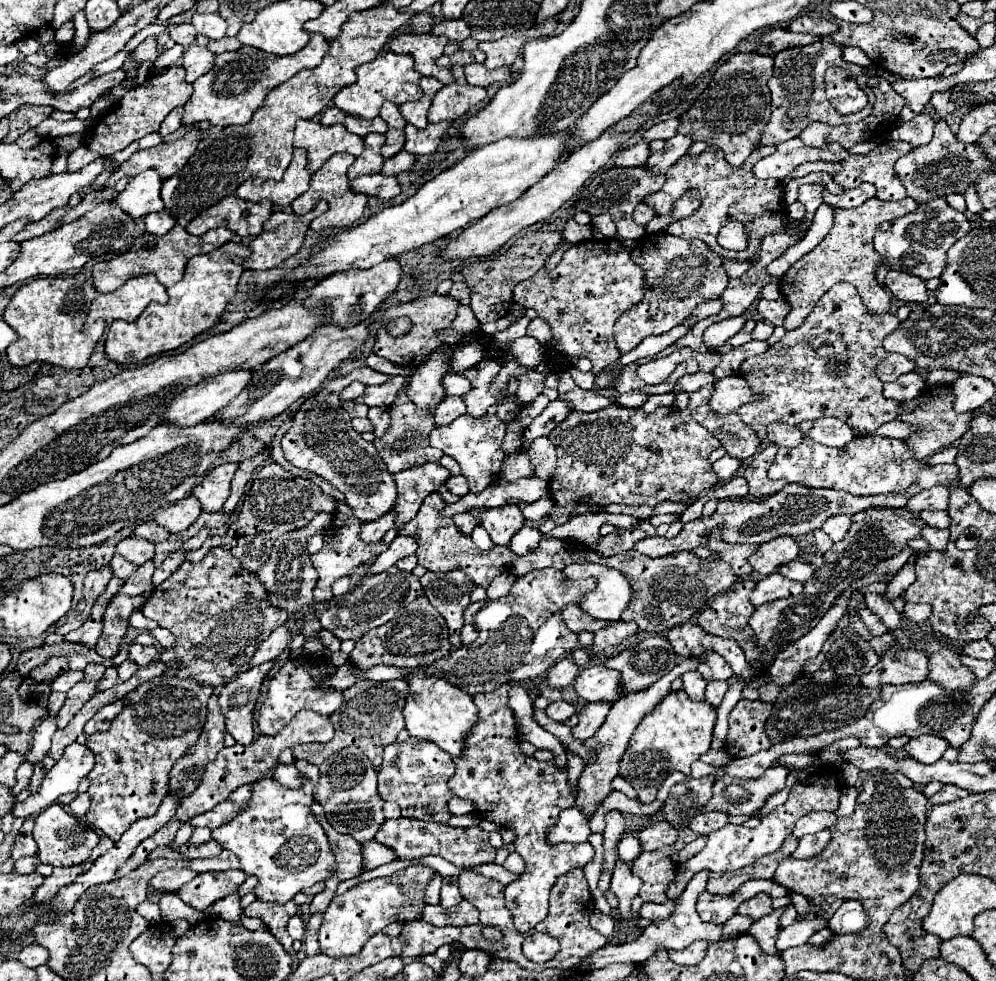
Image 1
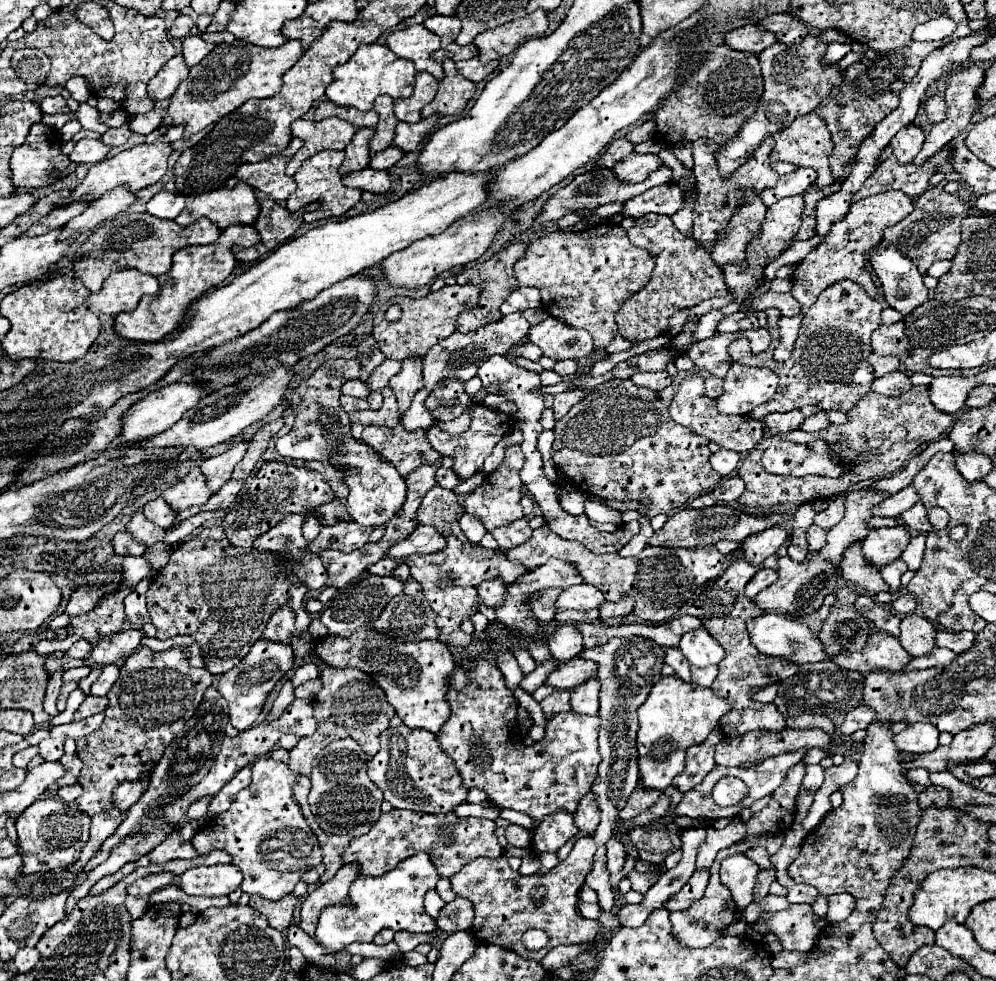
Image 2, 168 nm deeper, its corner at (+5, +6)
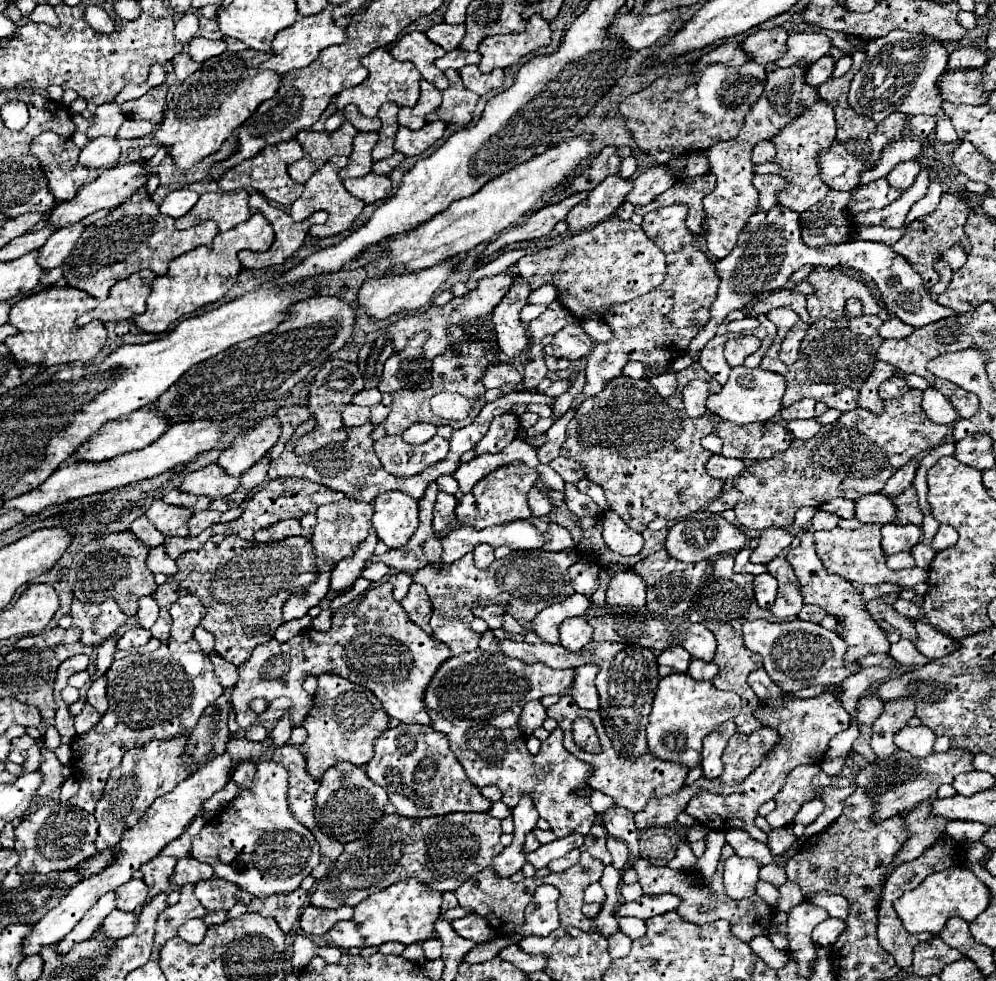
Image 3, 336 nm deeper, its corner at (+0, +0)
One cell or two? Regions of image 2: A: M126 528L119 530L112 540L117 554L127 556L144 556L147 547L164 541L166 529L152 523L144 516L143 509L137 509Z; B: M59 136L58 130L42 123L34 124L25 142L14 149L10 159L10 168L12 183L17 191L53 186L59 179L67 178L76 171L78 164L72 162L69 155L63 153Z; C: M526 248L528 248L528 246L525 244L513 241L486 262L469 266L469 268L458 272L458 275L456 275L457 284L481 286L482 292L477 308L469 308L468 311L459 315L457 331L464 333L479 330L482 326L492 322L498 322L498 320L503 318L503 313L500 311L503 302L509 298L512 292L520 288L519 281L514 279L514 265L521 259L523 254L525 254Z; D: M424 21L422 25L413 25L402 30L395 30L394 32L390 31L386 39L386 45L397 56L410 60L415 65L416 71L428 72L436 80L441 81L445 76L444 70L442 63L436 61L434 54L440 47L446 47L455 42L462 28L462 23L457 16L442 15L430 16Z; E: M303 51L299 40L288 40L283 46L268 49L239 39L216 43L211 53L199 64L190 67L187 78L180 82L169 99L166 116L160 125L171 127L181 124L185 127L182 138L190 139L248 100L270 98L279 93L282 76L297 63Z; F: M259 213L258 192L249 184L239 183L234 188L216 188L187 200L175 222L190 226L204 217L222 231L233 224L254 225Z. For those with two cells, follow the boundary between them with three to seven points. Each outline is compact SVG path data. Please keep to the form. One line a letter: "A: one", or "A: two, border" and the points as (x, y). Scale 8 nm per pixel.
A: two, border (126, 528), (133, 538), (147, 546)
B: one
C: one
D: two, border (421, 25), (424, 25), (439, 38), (441, 46)
E: one
F: one

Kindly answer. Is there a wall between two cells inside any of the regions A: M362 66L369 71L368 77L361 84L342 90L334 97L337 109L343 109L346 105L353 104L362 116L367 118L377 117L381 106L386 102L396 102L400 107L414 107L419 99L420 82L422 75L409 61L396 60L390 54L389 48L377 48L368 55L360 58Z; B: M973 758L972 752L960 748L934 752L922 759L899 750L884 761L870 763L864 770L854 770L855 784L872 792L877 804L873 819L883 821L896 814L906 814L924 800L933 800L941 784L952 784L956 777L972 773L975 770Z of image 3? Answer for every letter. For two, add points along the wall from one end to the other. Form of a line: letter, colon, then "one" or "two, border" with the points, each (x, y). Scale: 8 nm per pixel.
A: one
B: one

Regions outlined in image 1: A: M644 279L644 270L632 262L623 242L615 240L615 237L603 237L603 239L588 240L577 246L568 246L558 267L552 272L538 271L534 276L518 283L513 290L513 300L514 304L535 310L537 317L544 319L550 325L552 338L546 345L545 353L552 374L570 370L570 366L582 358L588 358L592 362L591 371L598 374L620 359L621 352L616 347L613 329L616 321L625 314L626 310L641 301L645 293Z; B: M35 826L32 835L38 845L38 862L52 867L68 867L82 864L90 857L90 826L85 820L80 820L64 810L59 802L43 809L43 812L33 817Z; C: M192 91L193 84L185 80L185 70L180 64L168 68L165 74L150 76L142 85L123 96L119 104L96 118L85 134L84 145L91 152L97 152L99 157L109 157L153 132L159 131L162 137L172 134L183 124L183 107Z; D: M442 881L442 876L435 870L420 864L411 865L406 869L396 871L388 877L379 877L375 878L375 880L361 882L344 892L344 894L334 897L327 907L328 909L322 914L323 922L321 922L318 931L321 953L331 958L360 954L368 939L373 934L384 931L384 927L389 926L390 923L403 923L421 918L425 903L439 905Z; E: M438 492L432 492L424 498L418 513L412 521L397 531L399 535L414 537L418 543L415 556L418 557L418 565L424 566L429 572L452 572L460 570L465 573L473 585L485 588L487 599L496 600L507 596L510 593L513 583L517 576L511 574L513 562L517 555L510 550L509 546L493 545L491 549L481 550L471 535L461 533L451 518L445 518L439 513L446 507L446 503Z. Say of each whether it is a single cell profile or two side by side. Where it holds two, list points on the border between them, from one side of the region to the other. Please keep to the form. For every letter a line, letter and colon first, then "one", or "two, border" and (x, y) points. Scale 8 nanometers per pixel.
A: one
B: one
C: two, border (183, 106), (177, 106), (161, 122), (159, 130)
D: two, border (435, 872), (424, 888), (425, 902)
E: two, border (510, 572), (498, 573), (491, 580), (487, 589)

